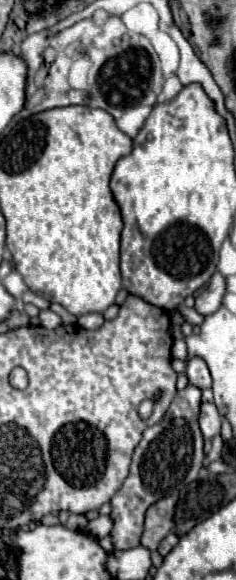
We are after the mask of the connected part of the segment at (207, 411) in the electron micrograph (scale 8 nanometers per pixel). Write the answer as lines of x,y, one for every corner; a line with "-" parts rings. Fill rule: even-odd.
202,403
200,407
200,429
206,439
220,433
220,413
214,403

